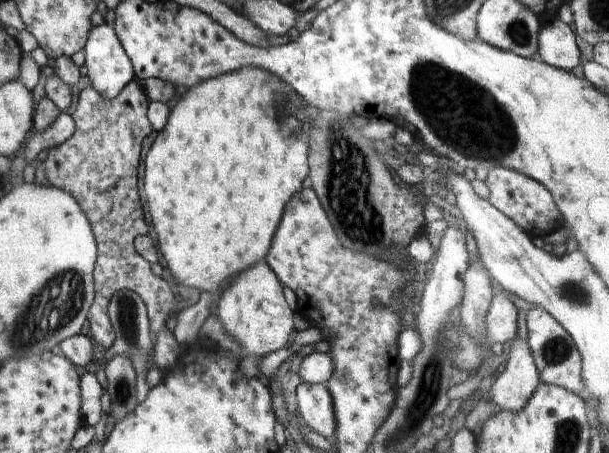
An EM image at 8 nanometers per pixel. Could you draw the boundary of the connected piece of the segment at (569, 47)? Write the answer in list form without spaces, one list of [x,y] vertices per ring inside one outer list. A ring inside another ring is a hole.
[[[556,16],[541,21],[537,35],[537,56],[541,62],[549,66],[570,72],[574,67],[580,65],[580,47],[581,42],[576,42],[574,31],[570,26],[562,23]]]

